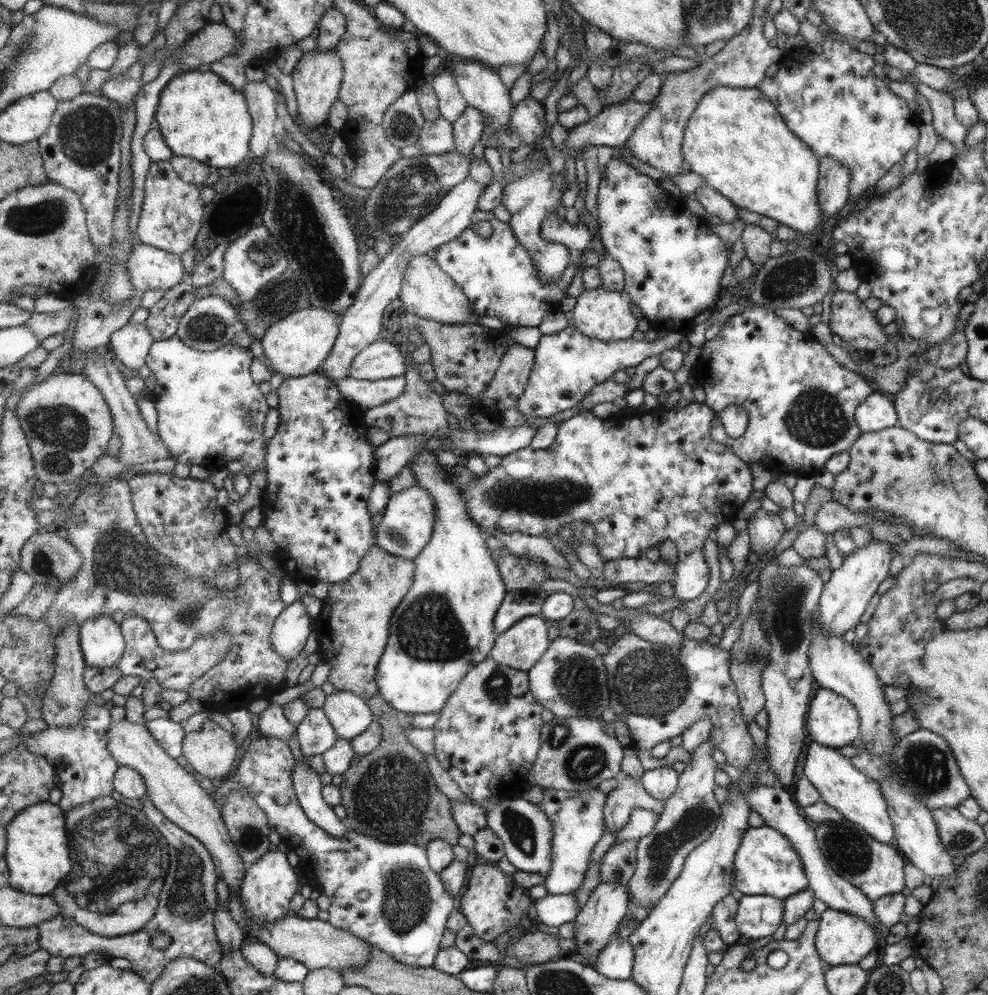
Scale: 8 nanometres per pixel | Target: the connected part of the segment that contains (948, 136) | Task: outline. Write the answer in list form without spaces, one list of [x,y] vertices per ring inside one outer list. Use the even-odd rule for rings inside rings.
[[[917,83],[913,87],[927,100],[932,114],[934,132],[941,134],[941,138],[948,140],[956,148],[964,147],[963,138],[967,131],[961,123],[954,120],[954,101],[945,92],[939,92]]]

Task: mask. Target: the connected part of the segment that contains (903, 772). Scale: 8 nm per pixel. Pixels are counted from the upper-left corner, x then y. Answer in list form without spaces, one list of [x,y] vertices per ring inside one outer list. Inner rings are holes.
[[[917,728],[900,738],[888,754],[888,768],[896,774],[898,782],[931,811],[941,807],[957,808],[962,800],[970,796],[970,788],[958,771],[949,745],[930,730]]]

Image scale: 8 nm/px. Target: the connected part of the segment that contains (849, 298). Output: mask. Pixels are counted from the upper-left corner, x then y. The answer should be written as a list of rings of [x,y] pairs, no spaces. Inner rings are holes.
[[[836,290],[833,292],[830,302],[831,318],[829,328],[832,334],[836,334],[843,341],[849,342],[857,351],[871,352],[887,342],[888,335],[883,331],[883,326],[876,319],[876,314],[869,311],[863,301],[854,292]]]

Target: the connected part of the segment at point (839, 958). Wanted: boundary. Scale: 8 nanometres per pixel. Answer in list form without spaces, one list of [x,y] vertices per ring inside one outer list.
[[[826,909],[818,917],[818,932],[814,937],[814,946],[819,956],[829,966],[844,964],[857,965],[857,960],[869,954],[875,946],[875,934],[867,921],[834,909]]]

